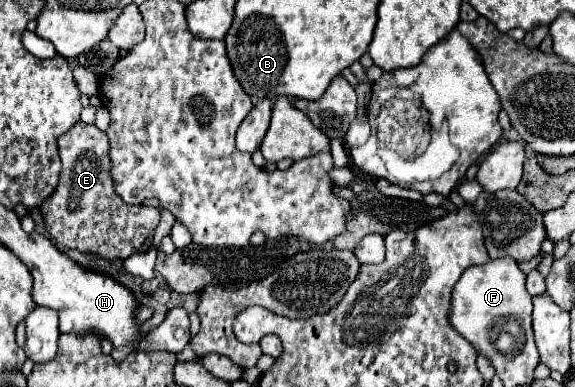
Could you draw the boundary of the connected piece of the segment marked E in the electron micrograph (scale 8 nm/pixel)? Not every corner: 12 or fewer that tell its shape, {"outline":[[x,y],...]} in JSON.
{"outline":[[106,132],[58,138],[60,182],[40,206],[66,248],[126,260],[160,210],[118,198]]}

